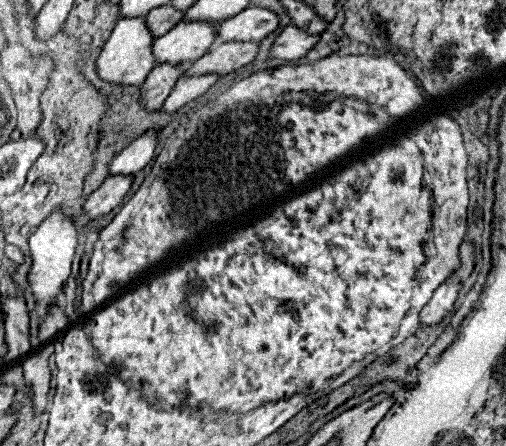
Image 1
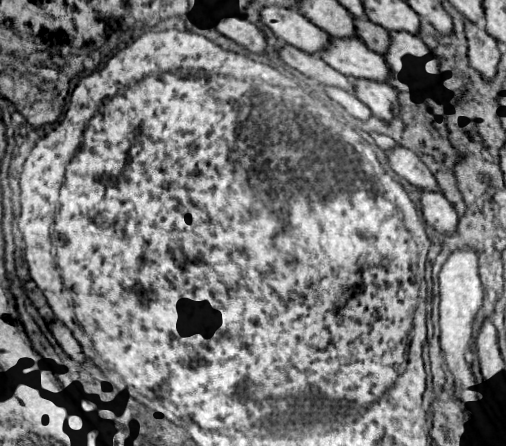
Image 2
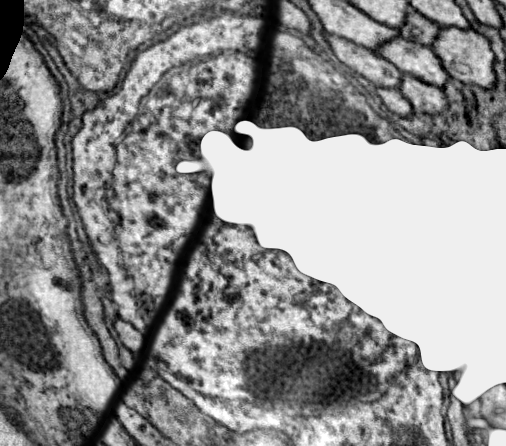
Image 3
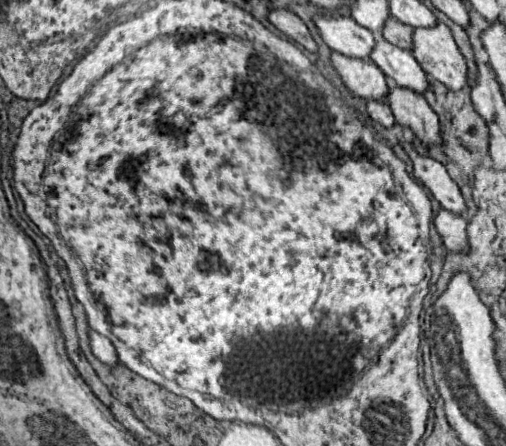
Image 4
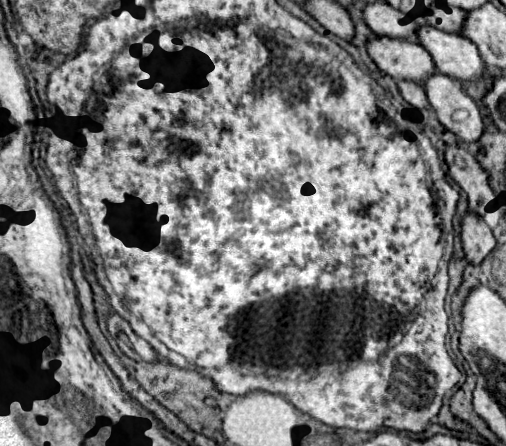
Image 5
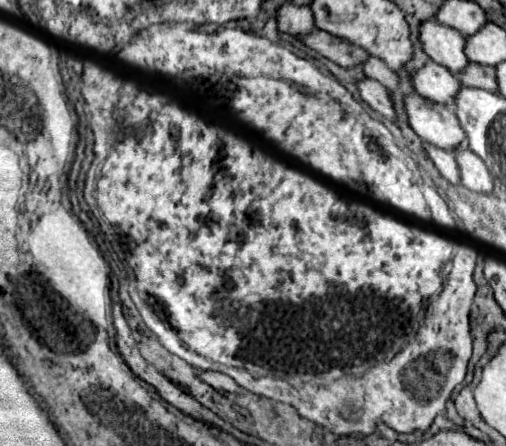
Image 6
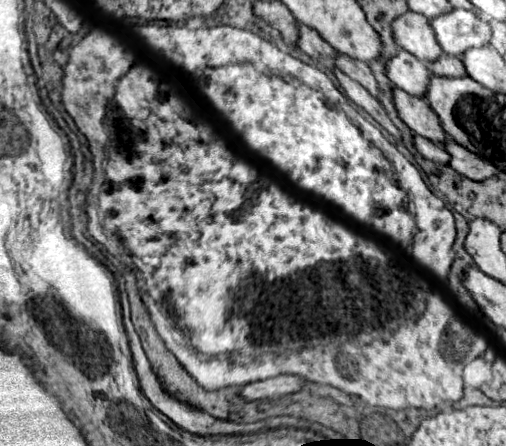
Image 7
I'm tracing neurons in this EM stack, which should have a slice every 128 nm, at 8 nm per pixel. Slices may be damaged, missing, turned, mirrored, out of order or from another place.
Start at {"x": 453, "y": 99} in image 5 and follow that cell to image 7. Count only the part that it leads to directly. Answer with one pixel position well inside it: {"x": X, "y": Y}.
{"x": 462, "y": 161}

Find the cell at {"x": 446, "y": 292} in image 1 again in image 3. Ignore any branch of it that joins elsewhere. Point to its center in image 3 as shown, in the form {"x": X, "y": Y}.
{"x": 130, "y": 337}

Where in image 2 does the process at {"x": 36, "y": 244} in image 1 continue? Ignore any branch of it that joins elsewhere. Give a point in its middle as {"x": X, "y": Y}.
{"x": 461, "y": 297}

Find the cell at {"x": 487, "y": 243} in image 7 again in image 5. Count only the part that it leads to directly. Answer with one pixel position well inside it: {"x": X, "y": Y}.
{"x": 462, "y": 166}

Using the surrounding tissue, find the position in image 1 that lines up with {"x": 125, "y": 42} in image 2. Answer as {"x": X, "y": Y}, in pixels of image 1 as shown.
{"x": 396, "y": 66}

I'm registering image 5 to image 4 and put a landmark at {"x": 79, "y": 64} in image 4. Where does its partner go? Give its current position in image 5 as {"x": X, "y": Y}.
{"x": 97, "y": 24}

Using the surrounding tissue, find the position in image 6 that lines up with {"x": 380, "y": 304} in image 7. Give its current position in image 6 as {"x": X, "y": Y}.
{"x": 371, "y": 332}

